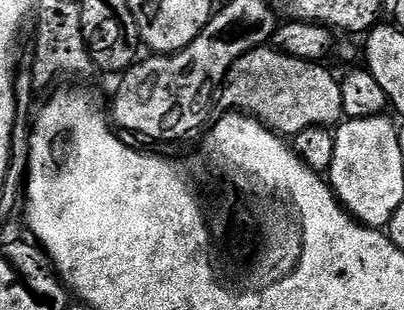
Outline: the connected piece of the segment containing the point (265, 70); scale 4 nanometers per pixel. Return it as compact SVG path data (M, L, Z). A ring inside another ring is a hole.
M272 46L256 48L243 54L243 58L239 58L239 62L231 66L225 83L219 89L220 107L222 104L223 107L229 108L230 113L244 112L247 116L254 116L258 122L282 138L298 136L300 132L313 126L328 128L340 125L345 116L341 85L338 77L333 77L325 67L321 62L291 58L287 53Z

